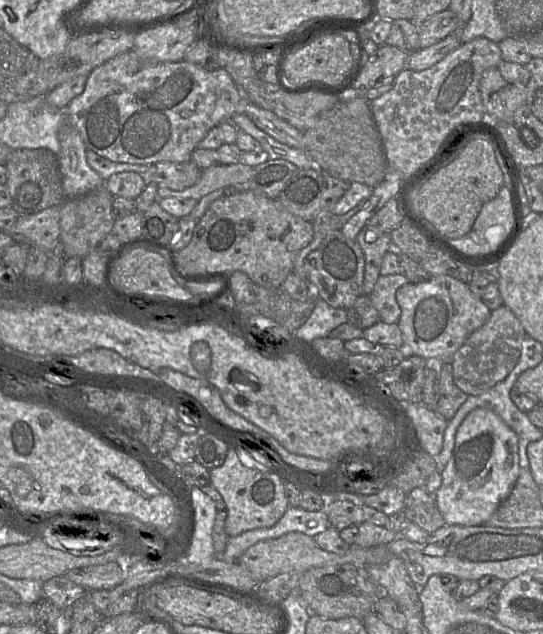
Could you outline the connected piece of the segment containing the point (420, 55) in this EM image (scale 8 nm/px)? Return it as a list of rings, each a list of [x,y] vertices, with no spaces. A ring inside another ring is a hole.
[[[456,29],[446,38],[424,49],[408,52],[407,67],[410,70],[428,69],[462,45],[461,29]]]

